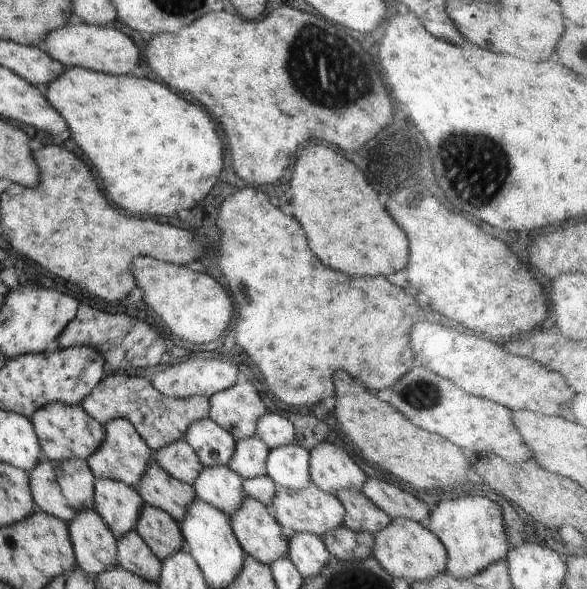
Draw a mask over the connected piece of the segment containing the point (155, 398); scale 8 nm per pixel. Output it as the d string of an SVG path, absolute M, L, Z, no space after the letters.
M124 372L106 374L80 405L92 419L96 419L103 426L118 417L128 419L154 453L184 438L186 429L192 423L208 418L210 413L209 400L202 395L188 397L188 399L174 399L160 393L146 378Z

